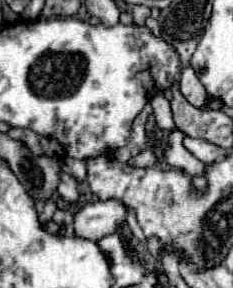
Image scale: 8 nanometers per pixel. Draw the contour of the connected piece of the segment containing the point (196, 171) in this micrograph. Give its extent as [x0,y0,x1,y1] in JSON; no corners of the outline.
[163,142,205,190]

